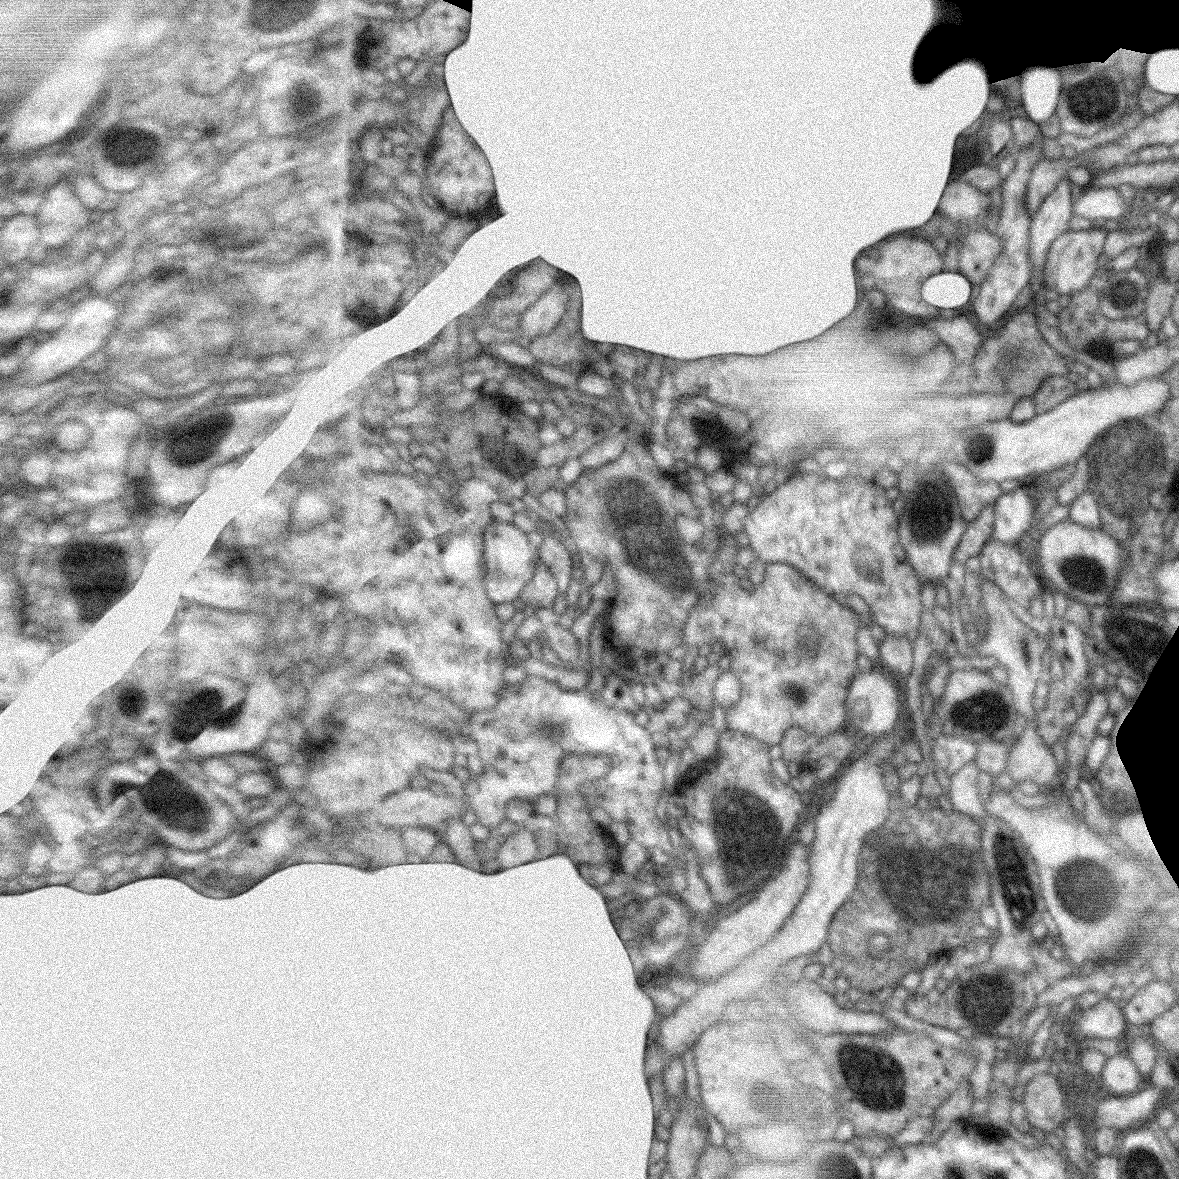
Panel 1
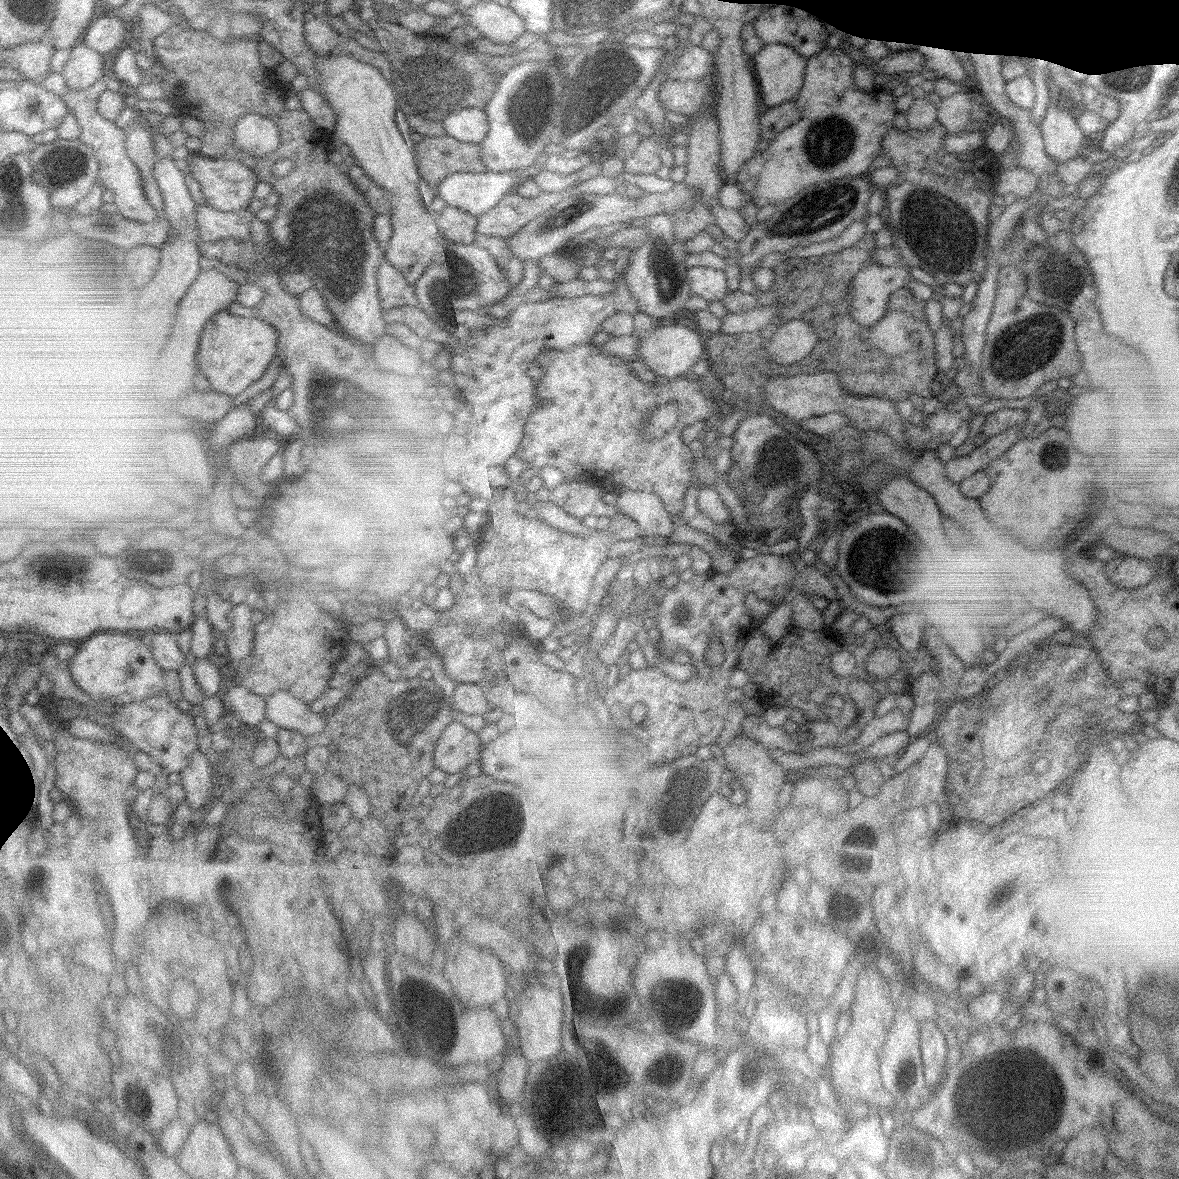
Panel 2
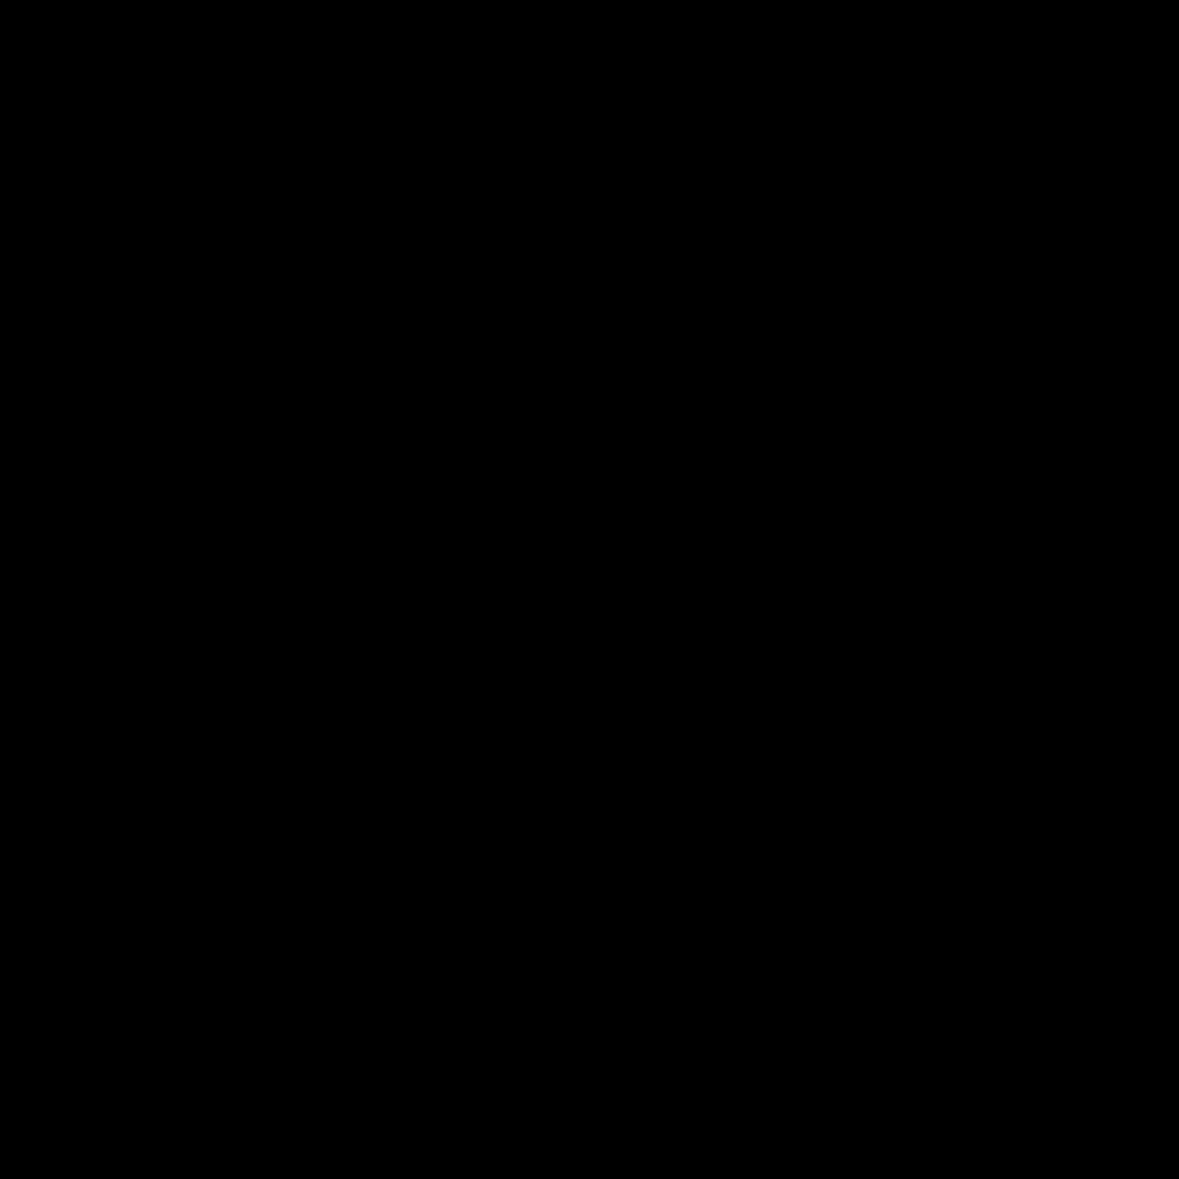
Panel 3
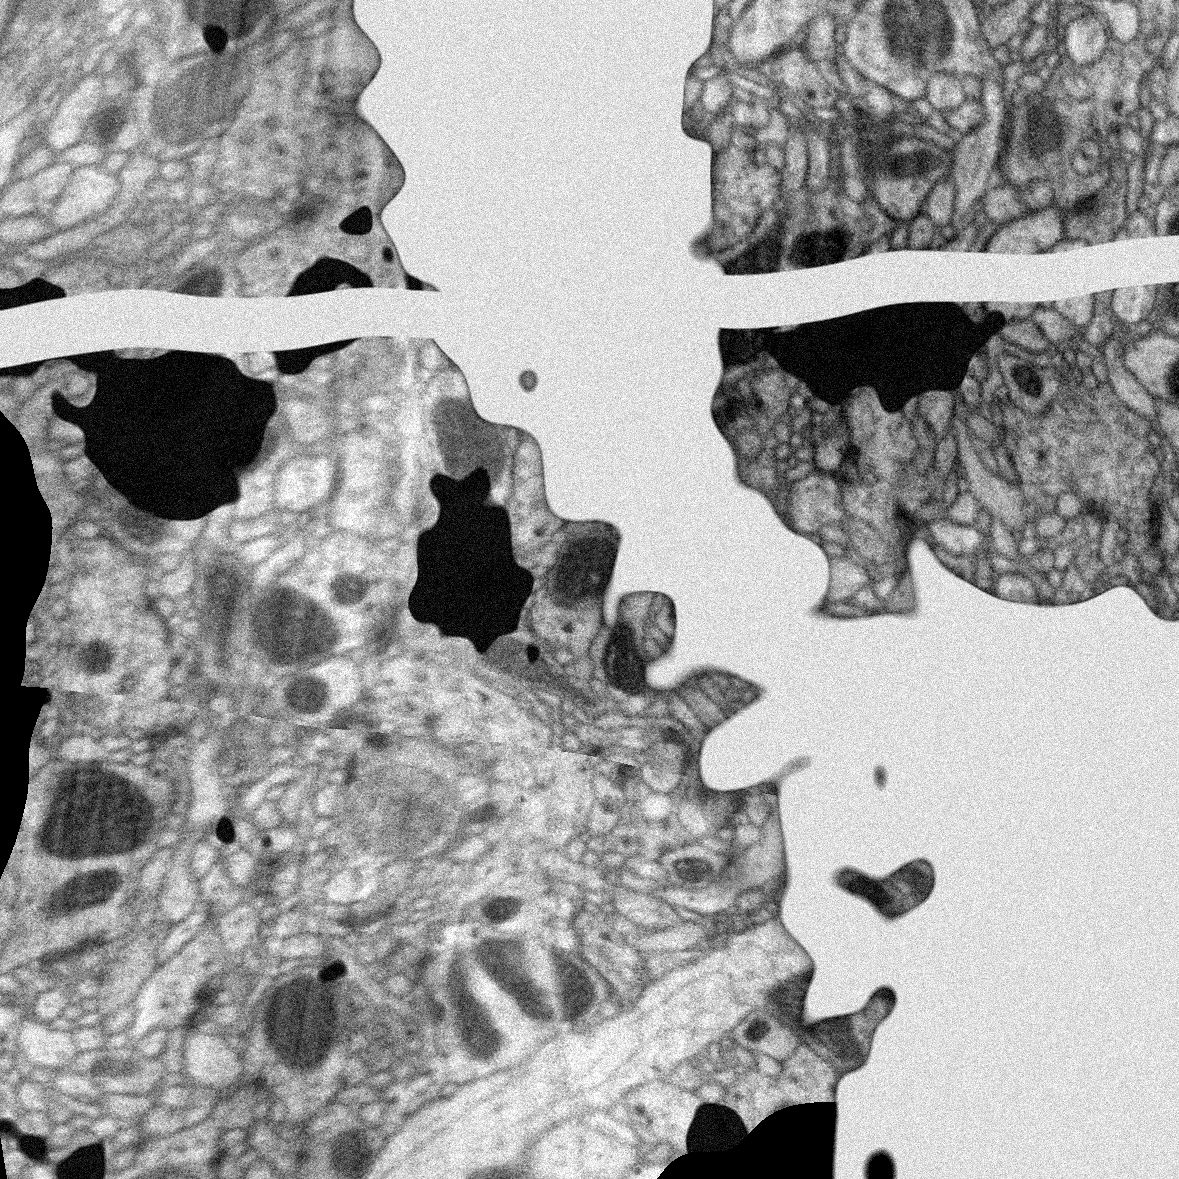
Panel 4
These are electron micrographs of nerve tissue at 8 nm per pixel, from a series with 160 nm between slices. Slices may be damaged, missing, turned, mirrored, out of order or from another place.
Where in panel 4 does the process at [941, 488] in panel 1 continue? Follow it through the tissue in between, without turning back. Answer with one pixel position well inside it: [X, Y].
[1014, 248]

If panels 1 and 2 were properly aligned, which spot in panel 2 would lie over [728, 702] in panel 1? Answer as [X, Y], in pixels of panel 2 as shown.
[652, 500]

